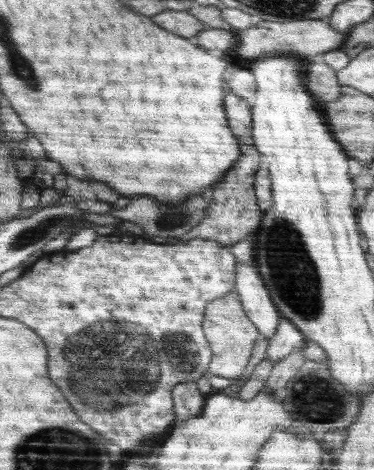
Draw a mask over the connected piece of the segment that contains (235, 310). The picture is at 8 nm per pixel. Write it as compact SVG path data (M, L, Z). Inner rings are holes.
M235 290L214 300L206 311L206 334L210 336L210 344L214 344L214 364L210 364L210 376L238 379L245 371L248 360L252 357L254 342L259 332L249 316L242 312L242 304Z

